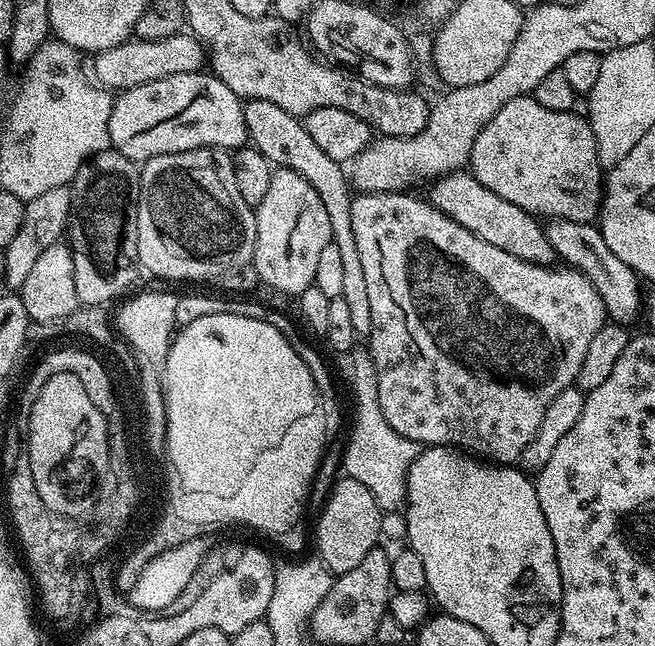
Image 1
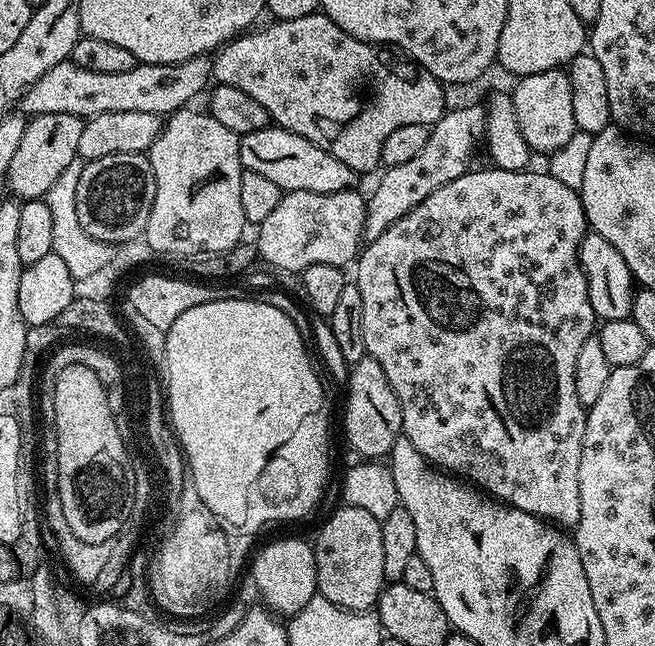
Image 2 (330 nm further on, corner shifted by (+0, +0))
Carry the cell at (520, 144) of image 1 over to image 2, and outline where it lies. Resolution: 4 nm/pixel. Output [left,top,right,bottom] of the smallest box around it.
[510,68,577,154]

